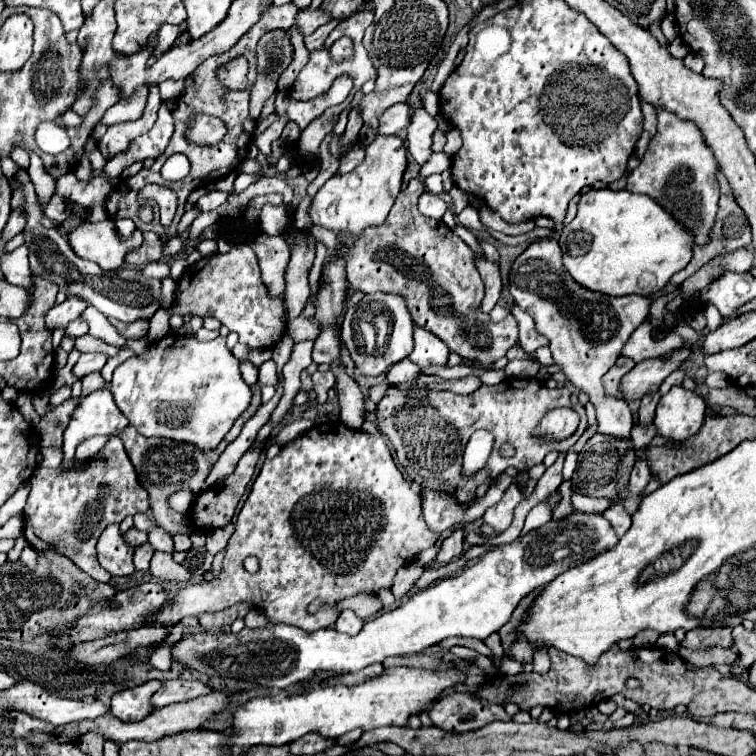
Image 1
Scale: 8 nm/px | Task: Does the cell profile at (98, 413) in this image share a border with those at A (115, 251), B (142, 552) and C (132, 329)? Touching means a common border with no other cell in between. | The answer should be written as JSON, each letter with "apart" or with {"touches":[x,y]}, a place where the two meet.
{"A":"apart","B":"apart","C":"apart"}

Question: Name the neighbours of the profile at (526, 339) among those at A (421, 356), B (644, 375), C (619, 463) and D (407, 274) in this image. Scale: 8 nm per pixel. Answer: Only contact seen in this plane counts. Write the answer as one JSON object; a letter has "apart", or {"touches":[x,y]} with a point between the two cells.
{"A":"apart","B":"apart","C":"apart","D":{"touches":[517,326]}}

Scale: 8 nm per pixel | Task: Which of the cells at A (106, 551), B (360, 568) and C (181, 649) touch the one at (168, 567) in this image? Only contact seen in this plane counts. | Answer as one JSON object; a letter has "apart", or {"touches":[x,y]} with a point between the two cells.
{"A":"apart","B":{"touches":[196,582]},"C":"apart"}

